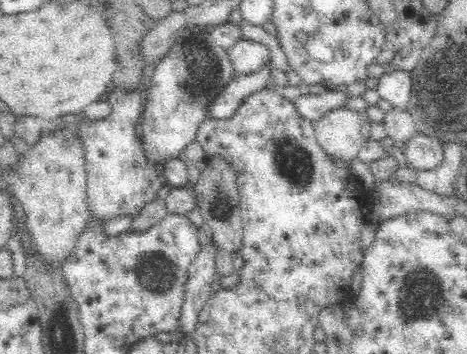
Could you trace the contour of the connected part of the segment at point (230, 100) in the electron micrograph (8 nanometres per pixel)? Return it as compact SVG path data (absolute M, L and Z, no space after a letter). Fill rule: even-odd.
M269 60L262 65L262 69L251 73L250 76L234 74L232 81L224 87L220 95L213 101L214 105L210 108L212 118L226 119L236 114L242 108L247 97L258 93L266 85L273 83L270 73L272 73L272 63Z

